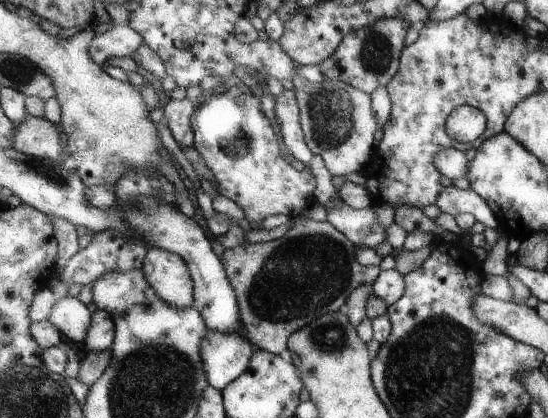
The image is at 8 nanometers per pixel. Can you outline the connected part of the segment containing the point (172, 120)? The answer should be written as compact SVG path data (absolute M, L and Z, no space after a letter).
M187 97L171 99L163 107L164 117L167 119L167 126L171 130L177 144L184 149L193 148L194 130L191 122L191 115L198 107L198 103L189 100Z

